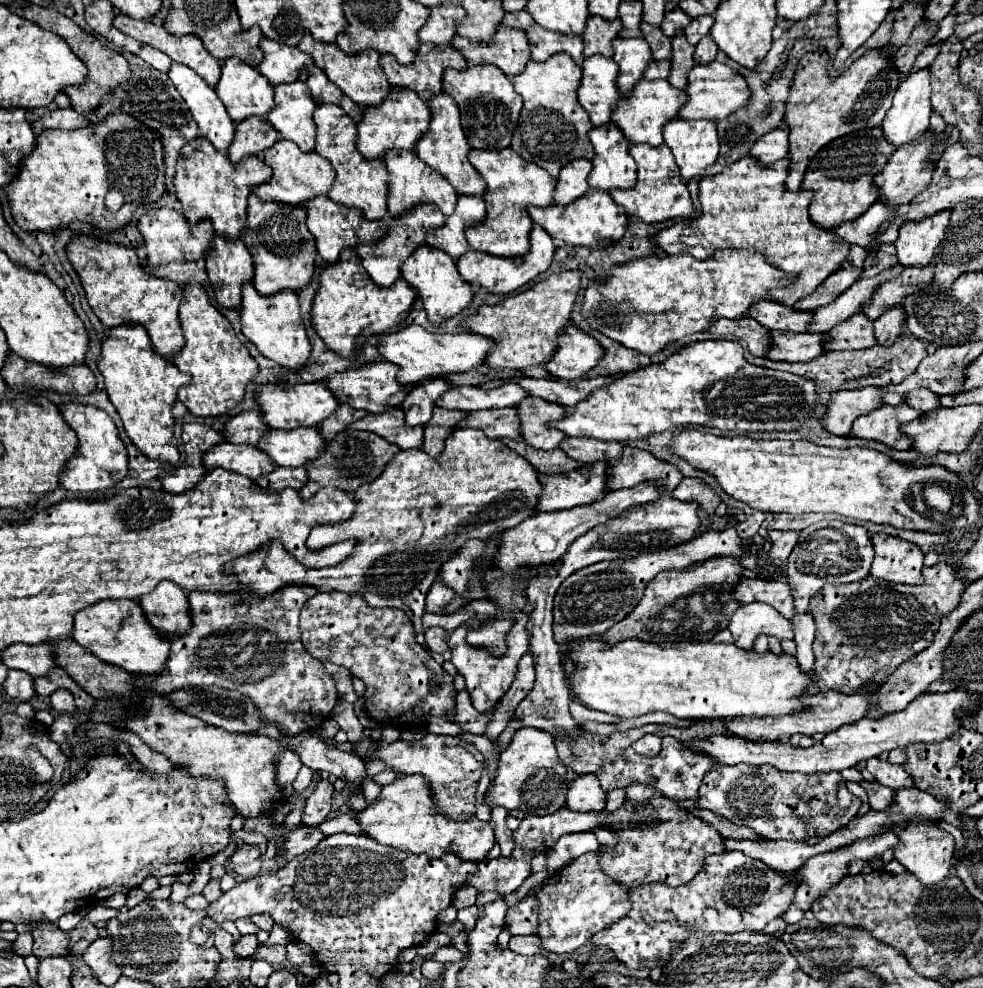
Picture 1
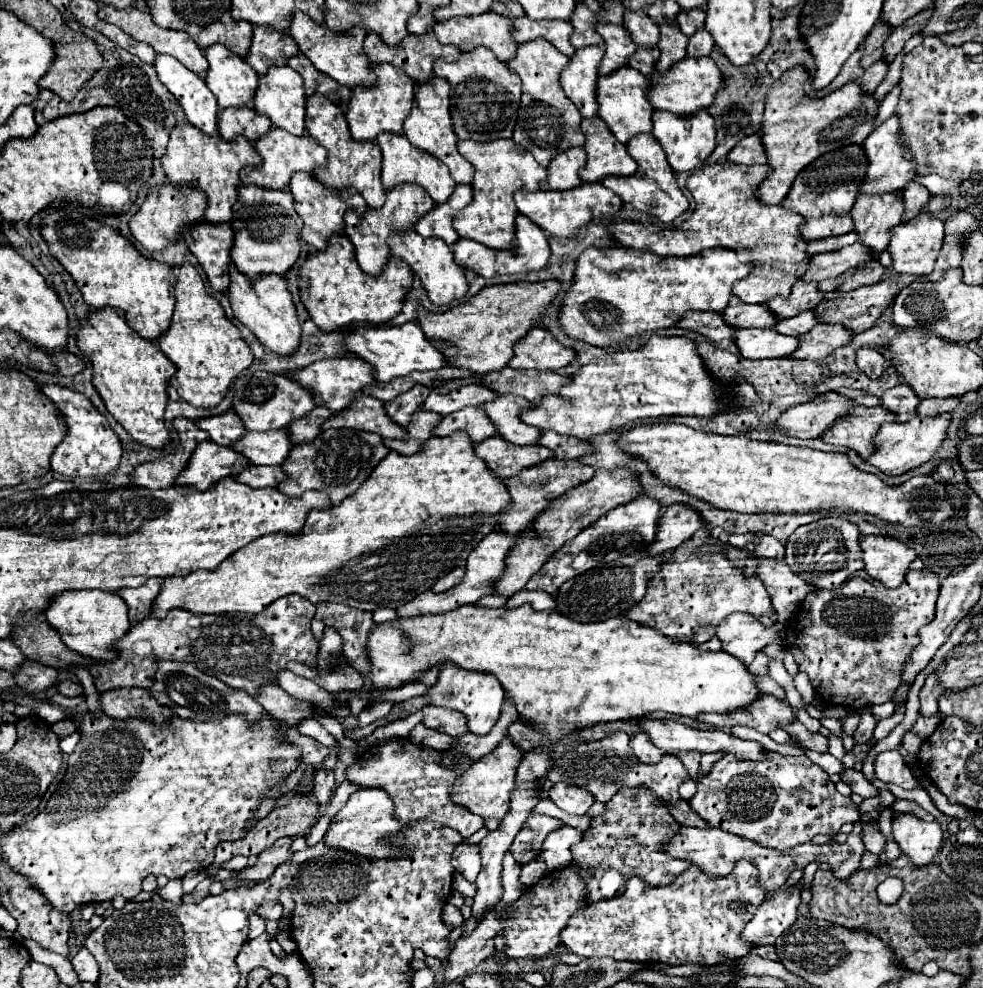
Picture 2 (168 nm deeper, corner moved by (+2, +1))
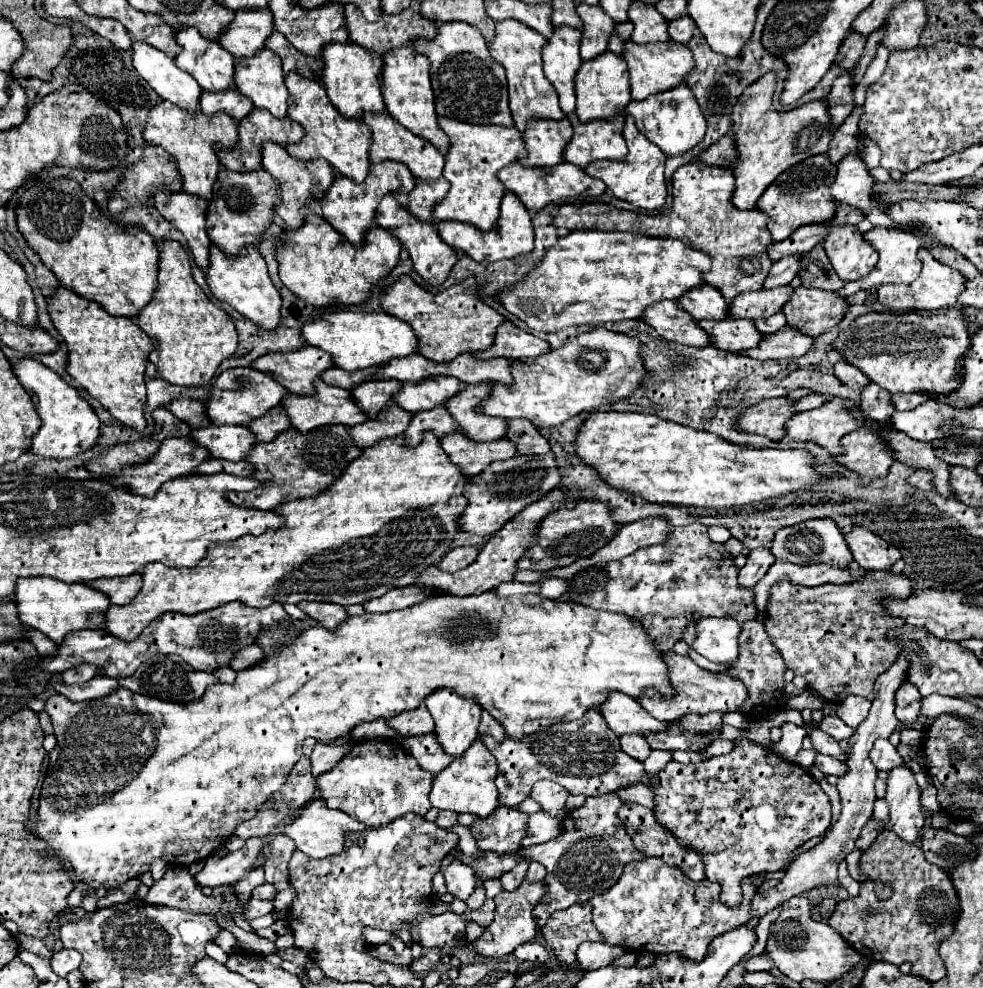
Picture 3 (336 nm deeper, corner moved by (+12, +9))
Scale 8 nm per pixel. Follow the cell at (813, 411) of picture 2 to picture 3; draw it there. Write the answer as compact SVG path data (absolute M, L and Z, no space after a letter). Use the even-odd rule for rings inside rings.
M775 397L743 411L739 415L739 427L741 431L759 433L779 441L785 437L785 425L793 415L797 415L795 401L789 397Z

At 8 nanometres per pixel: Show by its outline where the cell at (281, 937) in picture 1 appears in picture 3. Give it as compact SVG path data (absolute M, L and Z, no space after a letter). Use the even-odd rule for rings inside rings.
M225 931L225 933L221 933L221 937L217 937L217 945L219 945L225 953L229 953L231 949L237 949L237 947L239 947L239 941L233 937L233 933Z

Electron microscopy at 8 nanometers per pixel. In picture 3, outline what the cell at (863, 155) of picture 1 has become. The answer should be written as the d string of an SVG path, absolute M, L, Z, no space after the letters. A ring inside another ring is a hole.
M827 153L807 157L805 161L793 165L789 171L783 173L781 179L769 185L769 189L761 195L761 201L757 207L765 213L769 213L769 231L775 241L787 239L793 231L797 231L803 225L813 225L813 223L827 223L833 219L835 209L839 203L831 197L829 189L835 181L837 175L837 163L831 163Z

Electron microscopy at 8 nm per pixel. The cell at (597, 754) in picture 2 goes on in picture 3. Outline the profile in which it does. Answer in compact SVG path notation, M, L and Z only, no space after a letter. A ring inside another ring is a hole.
M589 709L579 721L557 723L547 731L541 731L525 741L505 739L503 743L493 741L491 737L481 737L487 749L495 755L499 763L497 789L501 793L501 805L517 807L531 791L531 785L539 779L551 779L563 785L573 795L593 797L597 793L617 791L635 783L651 787L655 775L649 775L643 769L643 763L629 757L617 745L617 735L609 729L599 709Z

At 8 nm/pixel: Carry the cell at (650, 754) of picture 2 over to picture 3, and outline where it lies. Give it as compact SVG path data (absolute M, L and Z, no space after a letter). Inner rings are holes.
M621 735L619 743L621 743L621 749L637 761L645 761L651 753L651 747L643 735Z

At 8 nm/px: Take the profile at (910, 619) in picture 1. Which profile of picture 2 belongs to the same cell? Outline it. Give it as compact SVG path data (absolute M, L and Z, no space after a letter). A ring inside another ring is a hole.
M927 569L909 571L903 585L897 589L889 589L871 579L865 571L859 571L835 591L809 593L799 607L799 613L785 625L783 645L793 653L799 671L809 677L809 683L825 705L857 711L865 709L867 705L887 703L893 691L899 687L899 673L907 653L911 653L911 649L919 643L919 629L931 623L935 617L937 595L939 579Z

